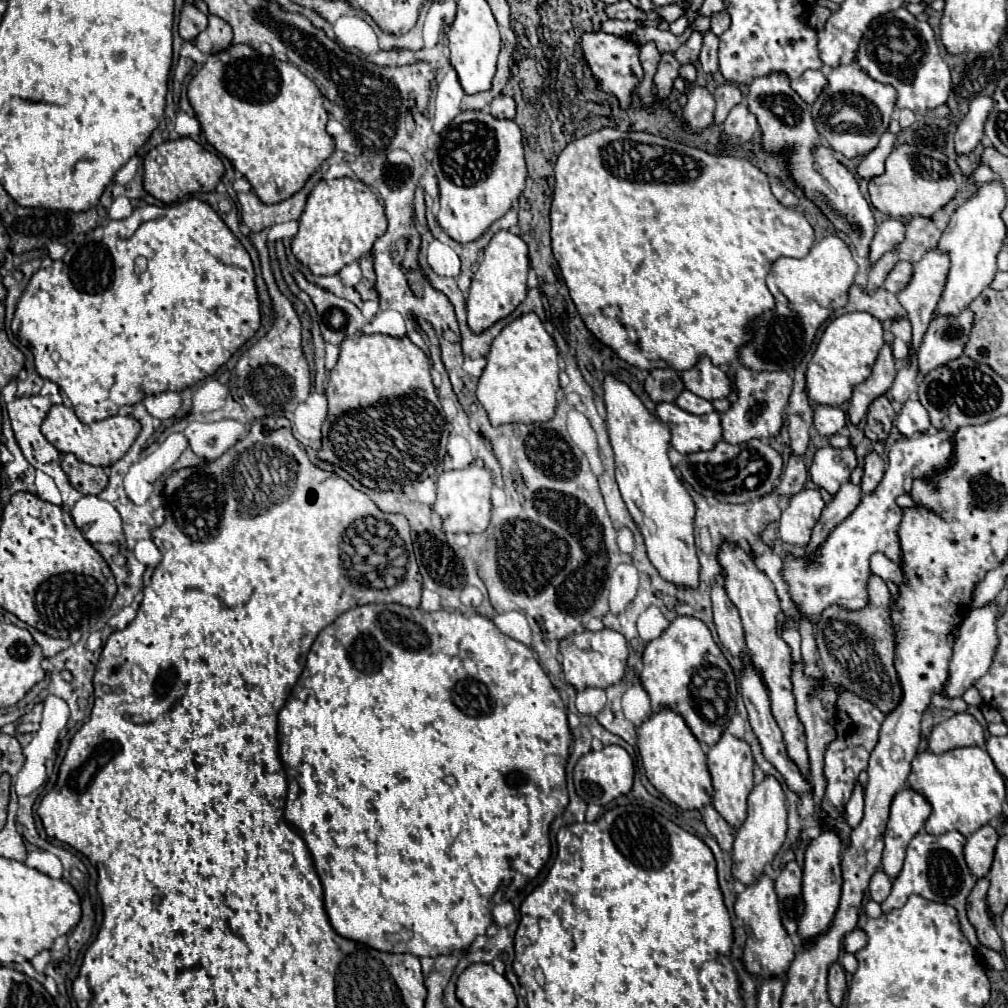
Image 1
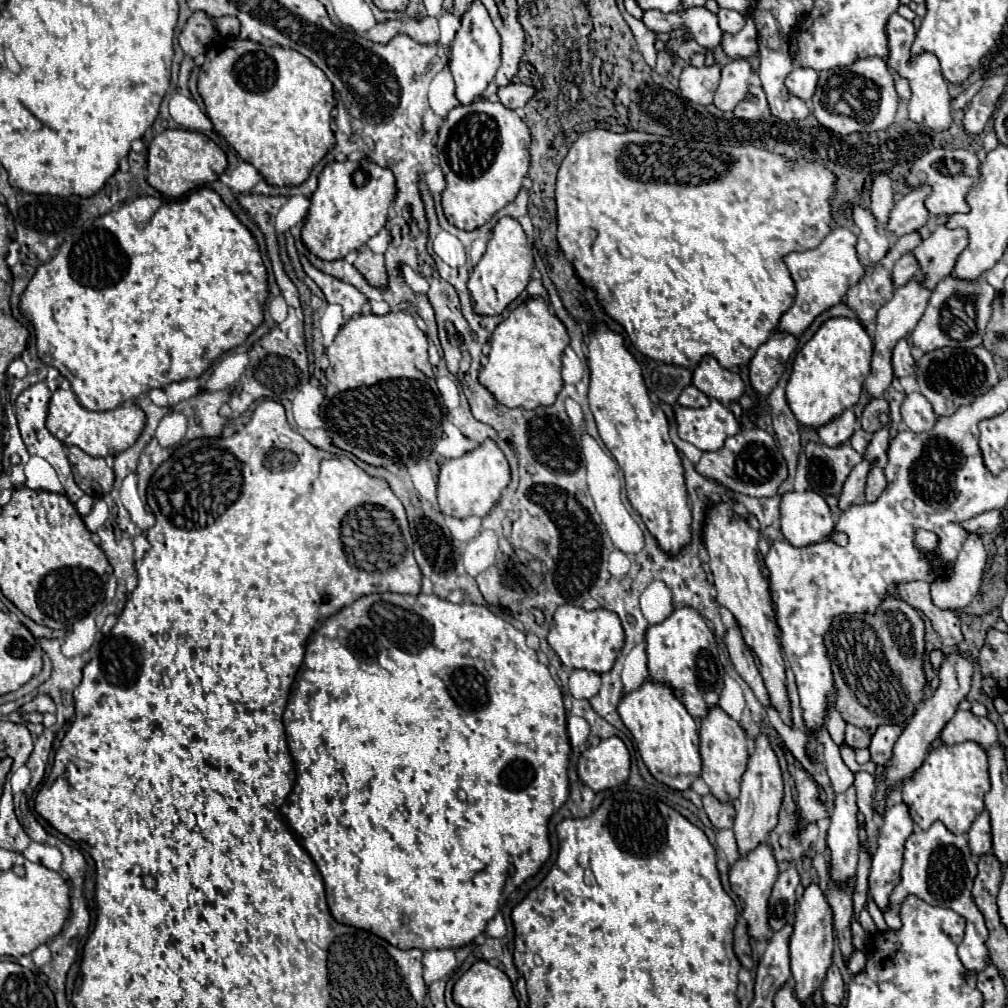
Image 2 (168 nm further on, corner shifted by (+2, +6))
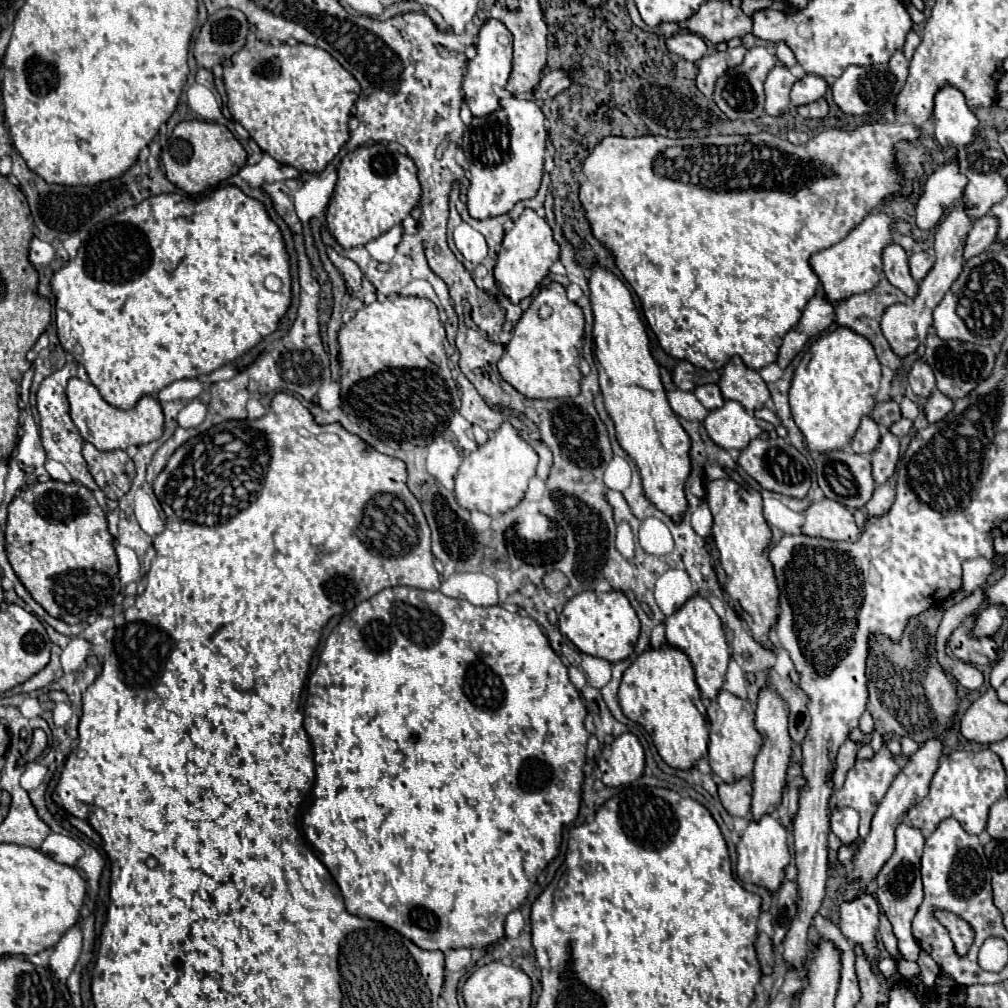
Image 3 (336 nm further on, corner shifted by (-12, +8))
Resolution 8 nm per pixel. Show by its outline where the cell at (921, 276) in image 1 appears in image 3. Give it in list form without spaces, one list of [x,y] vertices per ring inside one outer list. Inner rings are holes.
[[[990,214],[974,220],[964,246],[964,260],[970,260],[972,256],[986,252],[994,244],[996,230],[998,230],[998,220]]]

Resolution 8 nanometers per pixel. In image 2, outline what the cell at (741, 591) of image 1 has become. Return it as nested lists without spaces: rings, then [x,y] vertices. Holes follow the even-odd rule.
[[[728,502],[710,506],[704,524],[704,544],[710,556],[708,566],[714,576],[716,600],[734,614],[742,638],[750,648],[760,674],[764,676],[764,682],[768,684],[772,704],[776,704],[778,714],[790,726],[790,706],[784,684],[784,658],[780,652],[780,628],[776,628],[776,612],[772,612],[772,602],[768,596],[768,568],[758,552],[758,540],[760,528],[756,516],[750,514],[748,518],[742,518],[730,508]]]

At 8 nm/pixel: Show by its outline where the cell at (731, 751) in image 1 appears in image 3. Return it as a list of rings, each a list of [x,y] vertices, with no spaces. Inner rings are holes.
[[[720,690],[720,694],[714,700],[710,700],[708,718],[710,718],[708,762],[712,766],[712,772],[720,776],[724,782],[750,778],[754,758],[758,756],[758,750],[762,748],[762,736],[758,734],[754,726],[754,706],[750,704],[750,700],[742,700],[726,690]]]

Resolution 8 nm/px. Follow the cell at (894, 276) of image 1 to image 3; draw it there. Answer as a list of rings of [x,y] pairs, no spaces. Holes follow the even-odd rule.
[[[916,252],[910,256],[910,274],[916,282],[920,282],[930,272],[932,266],[934,266],[934,258],[928,252]]]

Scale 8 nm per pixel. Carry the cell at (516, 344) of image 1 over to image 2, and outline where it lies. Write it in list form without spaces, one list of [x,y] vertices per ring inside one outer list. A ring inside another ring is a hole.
[[[542,296],[530,298],[528,302],[520,304],[518,308],[514,308],[510,312],[510,316],[498,324],[498,328],[494,330],[492,338],[490,338],[490,354],[488,354],[488,362],[480,372],[480,382],[496,396],[498,402],[502,402],[504,406],[510,408],[538,408],[538,406],[550,406],[554,404],[558,392],[562,390],[562,376],[560,376],[560,356],[564,352],[564,348],[570,344],[570,336],[566,332],[566,326],[562,324],[562,320],[558,316],[554,316],[548,310],[548,304]]]

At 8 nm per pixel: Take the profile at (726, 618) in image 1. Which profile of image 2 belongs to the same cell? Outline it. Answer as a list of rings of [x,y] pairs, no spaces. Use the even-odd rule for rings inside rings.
[[[736,626],[736,628],[728,630],[724,642],[726,642],[728,654],[730,654],[730,660],[732,660],[734,668],[736,668],[736,672],[738,672],[738,674],[744,678],[744,682],[752,688],[752,692],[754,692],[754,696],[760,700],[760,704],[762,704],[764,708],[772,708],[770,698],[768,698],[766,684],[764,684],[764,678],[762,678],[760,670],[756,668],[754,658],[752,658],[752,654],[748,652],[748,648],[746,648],[742,636],[740,636],[740,628]]]

